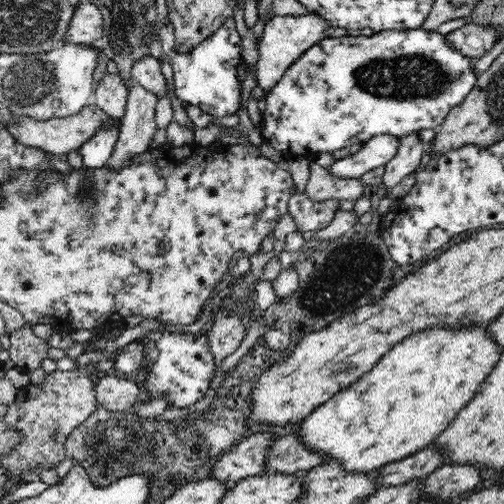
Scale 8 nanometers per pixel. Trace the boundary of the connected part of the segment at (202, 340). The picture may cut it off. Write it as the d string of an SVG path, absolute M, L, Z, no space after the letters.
M151 332L143 337L143 341L147 346L145 368L149 373L144 388L148 390L148 396L155 398L163 392L168 392L168 404L178 408L192 406L203 398L210 386L217 363L205 332L196 334Z

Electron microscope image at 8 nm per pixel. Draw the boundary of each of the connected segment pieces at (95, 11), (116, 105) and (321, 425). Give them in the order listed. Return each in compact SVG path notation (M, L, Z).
M84 1L77 6L65 36L68 42L92 45L104 32L104 19L100 9Z
M107 73L102 82L95 86L93 103L114 119L122 120L126 114L128 93L120 75Z
M483 325L467 329L418 331L393 346L370 372L318 406L298 426L298 441L320 453L324 462L334 459L346 473L371 473L385 464L413 455L433 442L456 418L459 410L480 390L502 352Z

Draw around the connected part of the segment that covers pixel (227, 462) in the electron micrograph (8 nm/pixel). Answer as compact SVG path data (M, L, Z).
M268 432L255 433L242 439L211 468L211 478L218 479L227 486L242 479L264 473L264 456L272 446L272 436Z

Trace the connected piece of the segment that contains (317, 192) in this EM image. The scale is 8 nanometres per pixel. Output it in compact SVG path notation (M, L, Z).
M314 156L310 159L310 179L308 180L304 193L308 199L314 202L322 202L330 199L356 200L367 194L367 190L358 179L342 180L333 178L326 167L318 165Z

